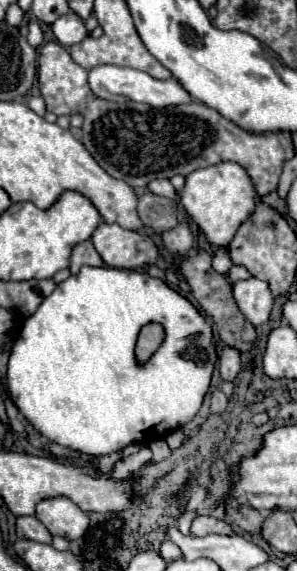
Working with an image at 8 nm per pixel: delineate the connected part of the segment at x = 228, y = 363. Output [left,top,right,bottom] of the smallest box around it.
[218,346,240,380]

